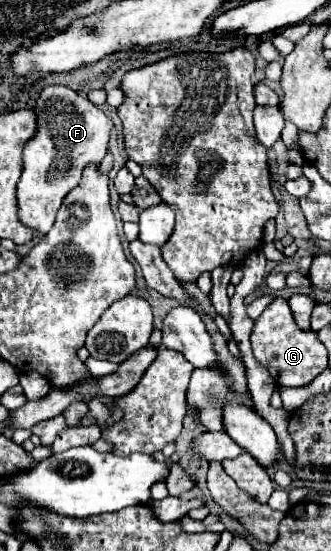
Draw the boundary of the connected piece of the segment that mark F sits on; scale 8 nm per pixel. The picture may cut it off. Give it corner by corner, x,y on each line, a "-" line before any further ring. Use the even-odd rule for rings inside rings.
46,85
36,99
36,133
24,145
24,171
18,181
18,217
38,233
48,233
64,197
74,189
88,163
102,163
112,121
86,97
66,85

